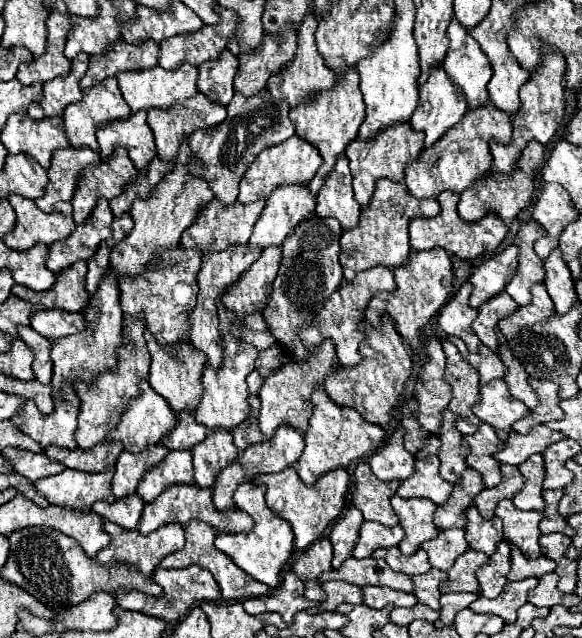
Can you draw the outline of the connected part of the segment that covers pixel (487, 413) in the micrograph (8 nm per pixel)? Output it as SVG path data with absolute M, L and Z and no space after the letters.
M495 378L495 380L487 382L485 386L481 386L479 394L481 394L481 400L479 400L479 404L473 406L473 412L481 422L491 424L501 440L509 434L511 424L515 420L529 414L527 406L523 402L517 402L509 394L509 390L501 378Z

